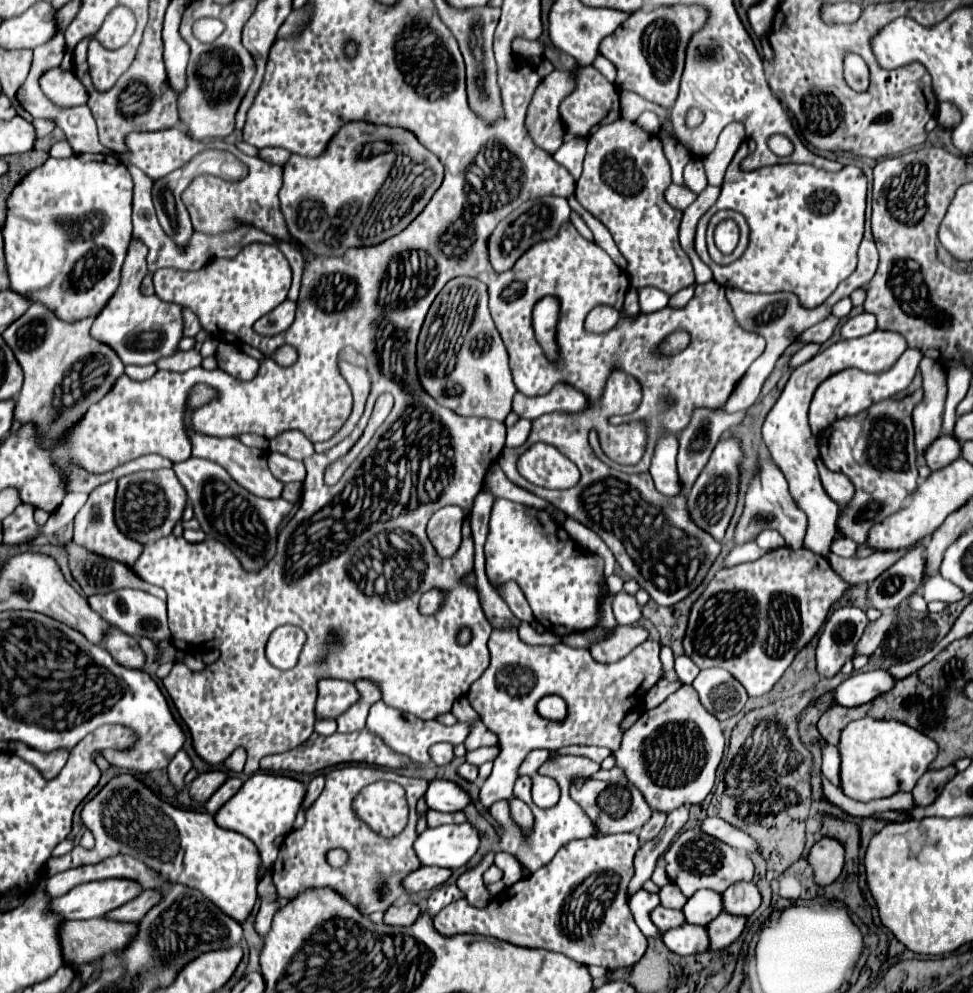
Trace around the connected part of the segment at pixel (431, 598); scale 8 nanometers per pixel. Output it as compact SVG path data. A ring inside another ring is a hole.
M429 590L429 592L423 594L423 598L421 598L421 602L419 602L419 610L421 610L423 614L433 614L433 612L437 612L437 608L441 606L441 600L443 600L441 592Z

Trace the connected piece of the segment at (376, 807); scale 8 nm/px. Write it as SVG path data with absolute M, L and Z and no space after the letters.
M375 782L365 786L353 798L353 812L375 834L383 838L397 836L407 824L407 800L405 790L393 782Z

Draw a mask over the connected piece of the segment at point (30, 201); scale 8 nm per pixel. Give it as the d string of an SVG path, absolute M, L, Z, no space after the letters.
M73 154L63 160L47 158L43 166L29 172L9 194L9 210L3 224L9 290L43 304L63 322L97 316L119 286L121 266L131 242L131 202L133 180L117 156Z

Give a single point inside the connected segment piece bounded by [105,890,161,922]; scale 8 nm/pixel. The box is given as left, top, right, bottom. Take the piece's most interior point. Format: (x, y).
(132, 911)

